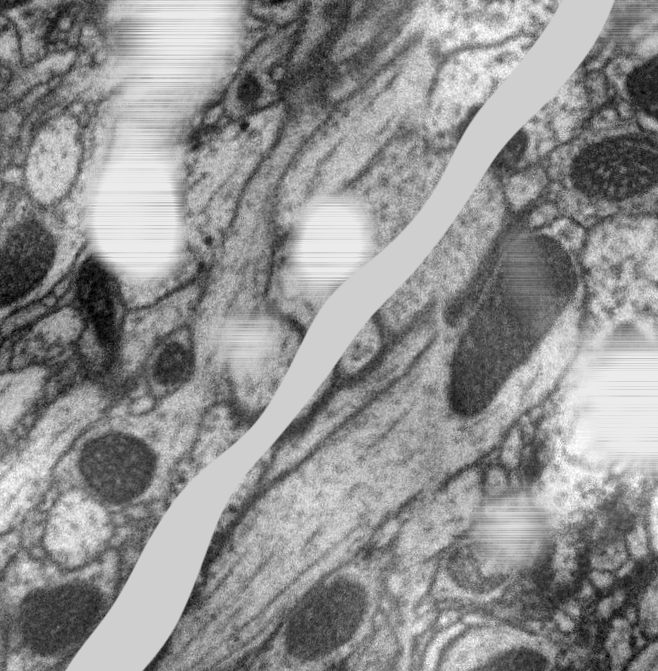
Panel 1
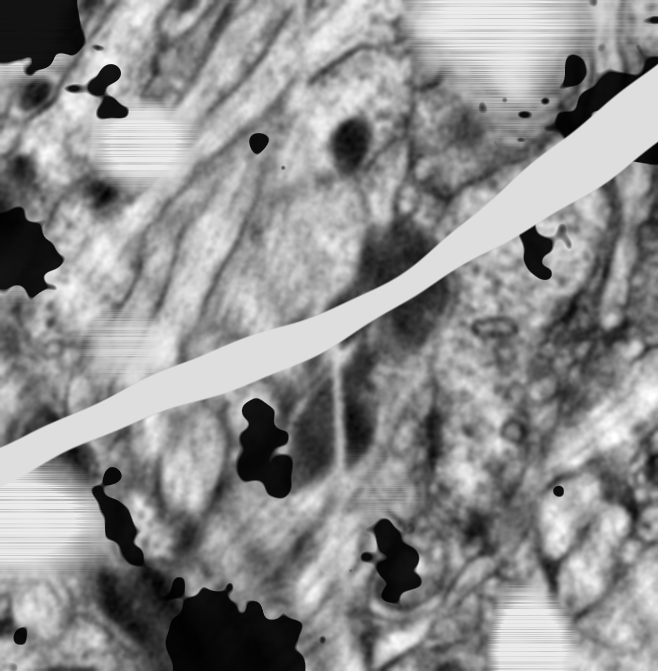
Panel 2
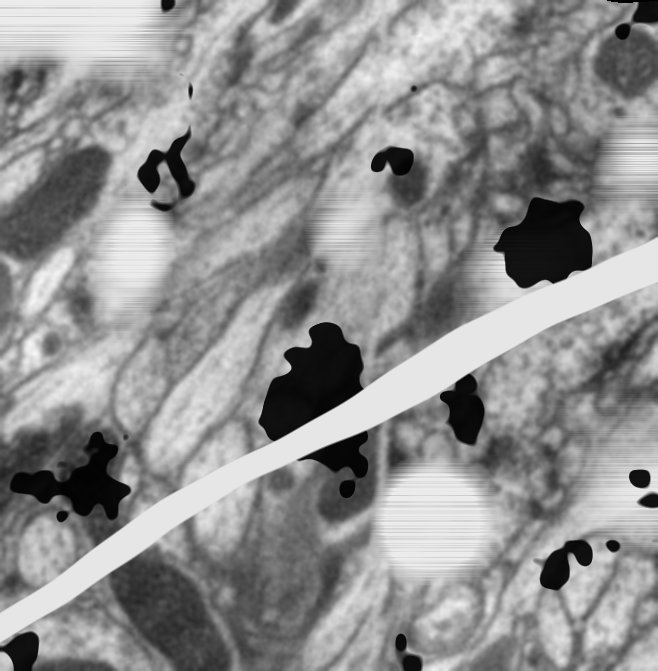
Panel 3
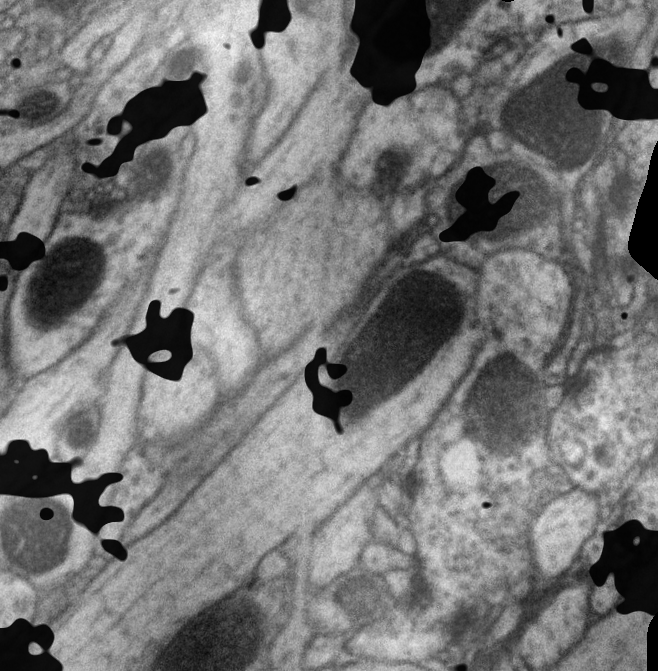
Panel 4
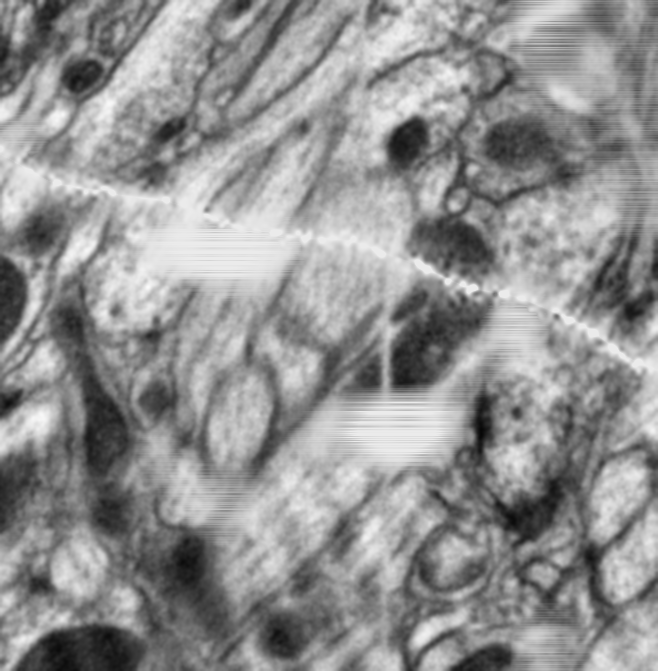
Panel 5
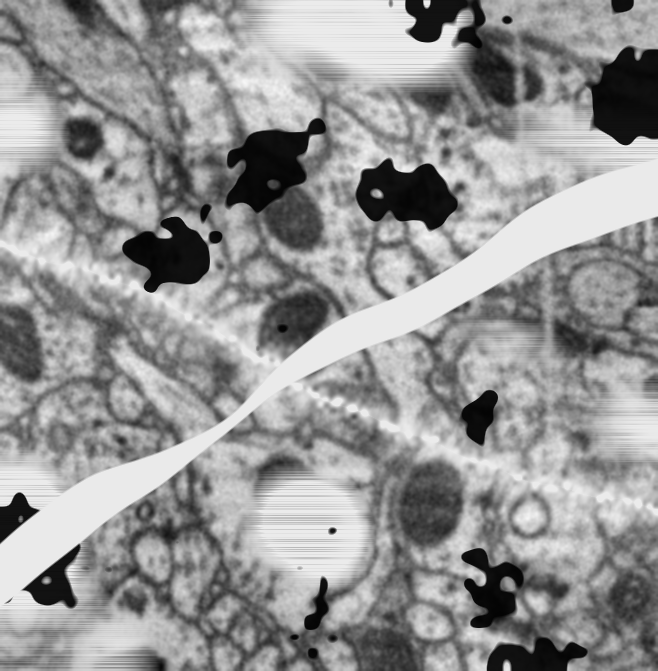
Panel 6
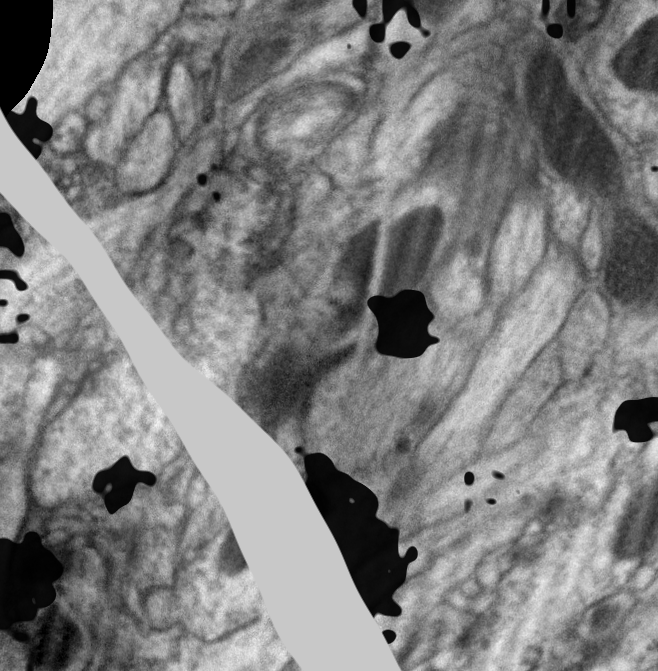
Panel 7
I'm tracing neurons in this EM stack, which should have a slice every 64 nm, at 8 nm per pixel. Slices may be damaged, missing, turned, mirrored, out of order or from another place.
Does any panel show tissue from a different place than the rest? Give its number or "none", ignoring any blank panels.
6

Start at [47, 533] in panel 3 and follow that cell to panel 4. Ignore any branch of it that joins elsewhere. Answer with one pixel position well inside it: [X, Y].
[3, 607]

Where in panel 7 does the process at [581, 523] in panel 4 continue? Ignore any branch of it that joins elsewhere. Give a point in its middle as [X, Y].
[144, 157]

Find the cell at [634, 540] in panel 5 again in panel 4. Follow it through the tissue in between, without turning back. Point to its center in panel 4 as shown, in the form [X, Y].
[564, 623]

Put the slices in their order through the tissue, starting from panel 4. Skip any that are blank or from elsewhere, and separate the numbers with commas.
4, 1, 5, 2, 7, 3

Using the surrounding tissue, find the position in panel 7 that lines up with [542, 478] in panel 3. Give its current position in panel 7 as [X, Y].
[192, 250]

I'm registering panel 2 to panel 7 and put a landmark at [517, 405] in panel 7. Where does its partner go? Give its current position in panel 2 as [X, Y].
[151, 292]

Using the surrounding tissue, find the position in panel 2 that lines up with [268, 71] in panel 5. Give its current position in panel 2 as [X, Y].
[211, 72]

